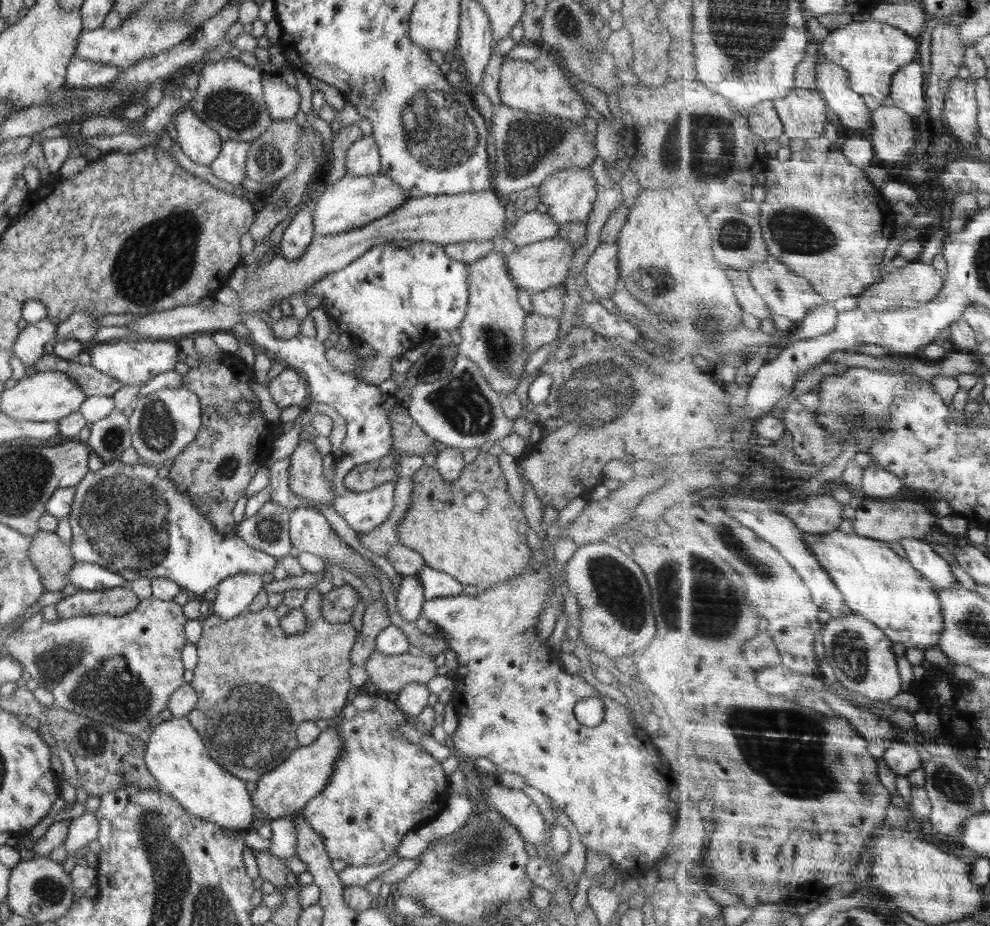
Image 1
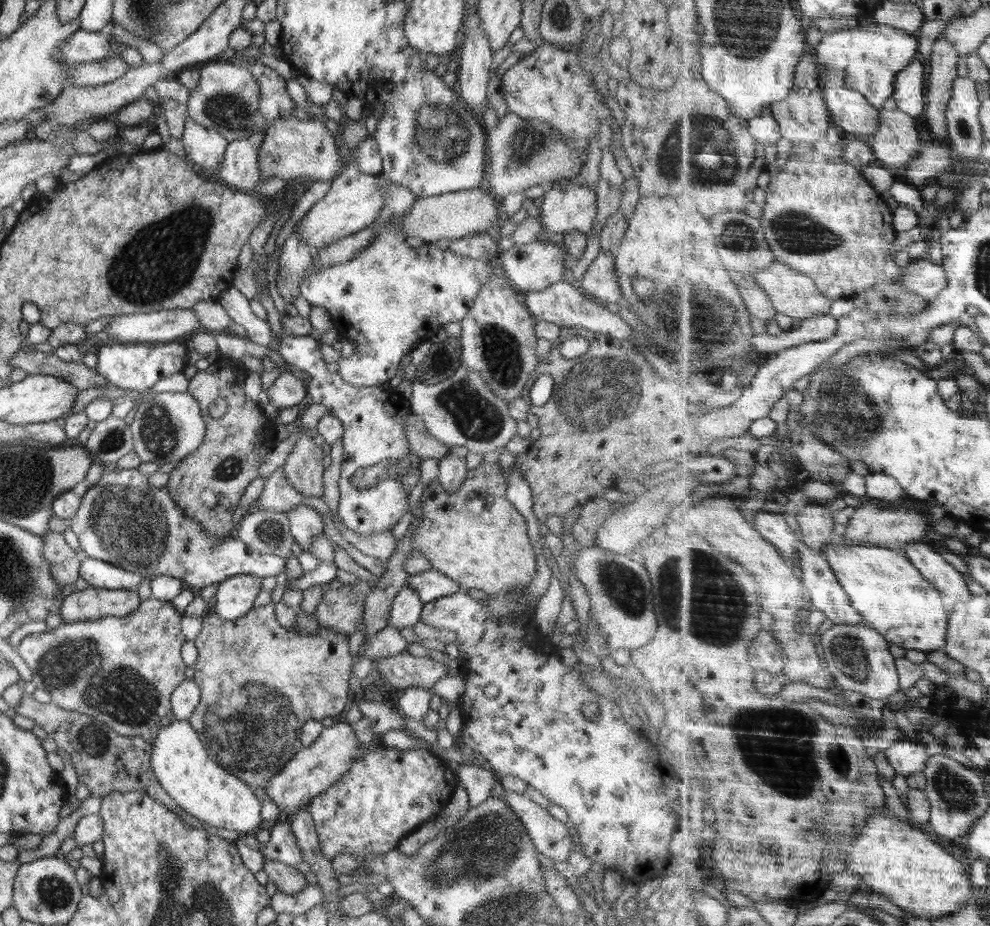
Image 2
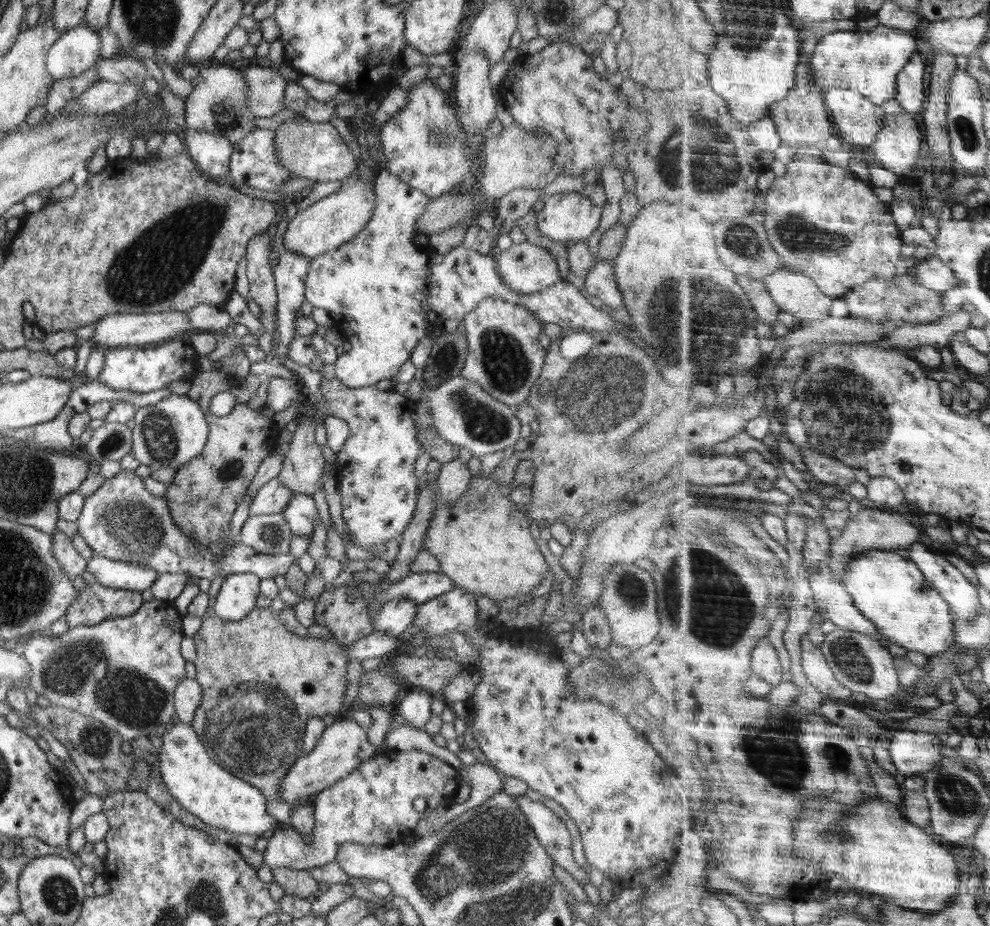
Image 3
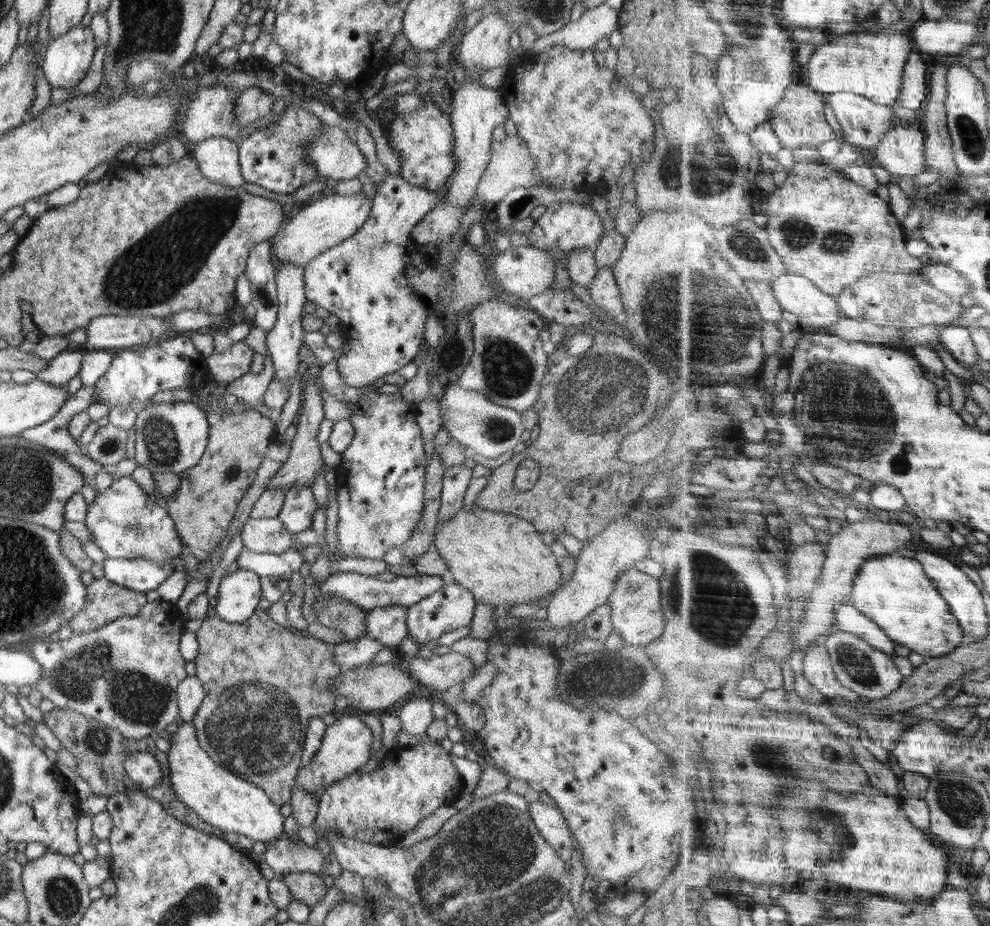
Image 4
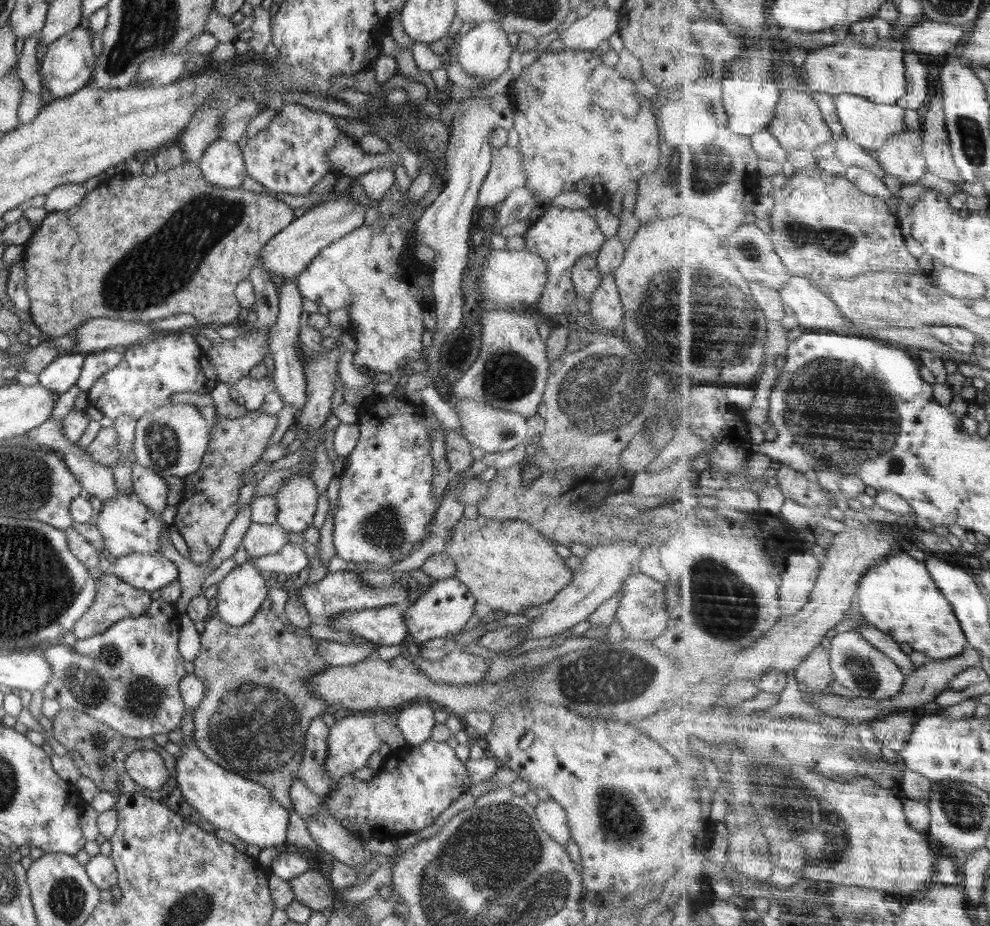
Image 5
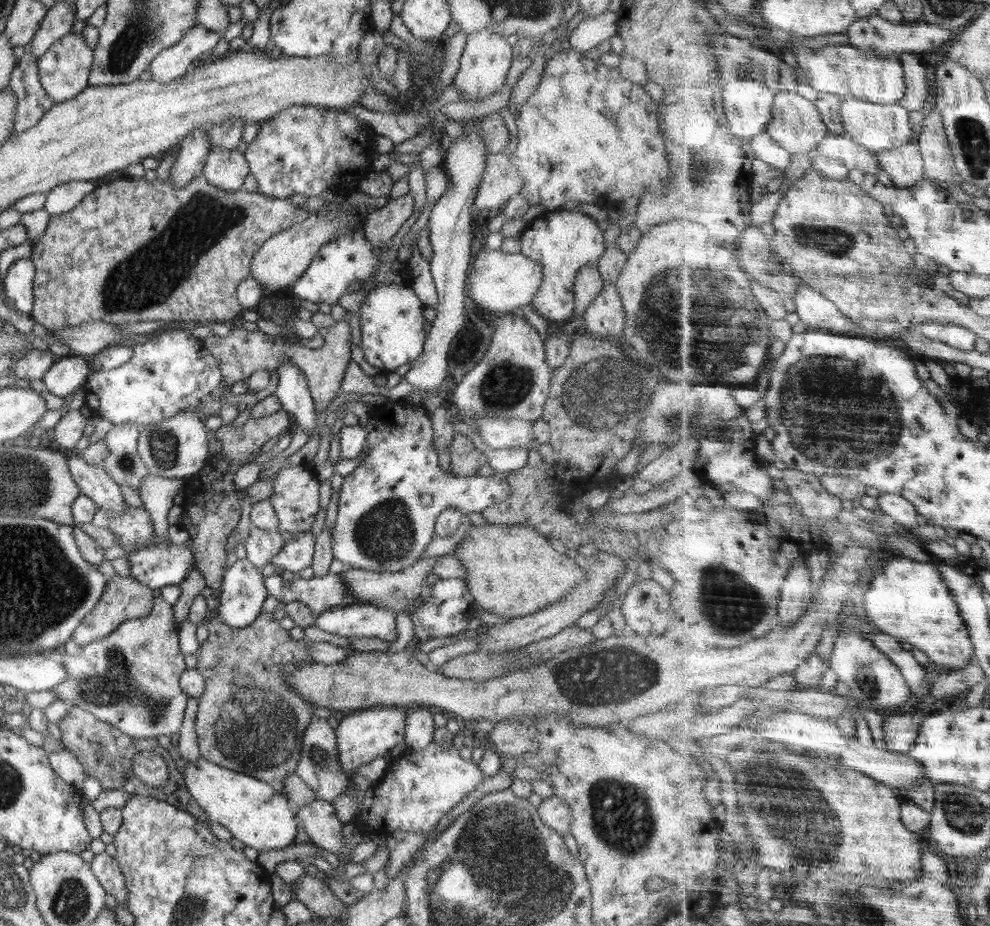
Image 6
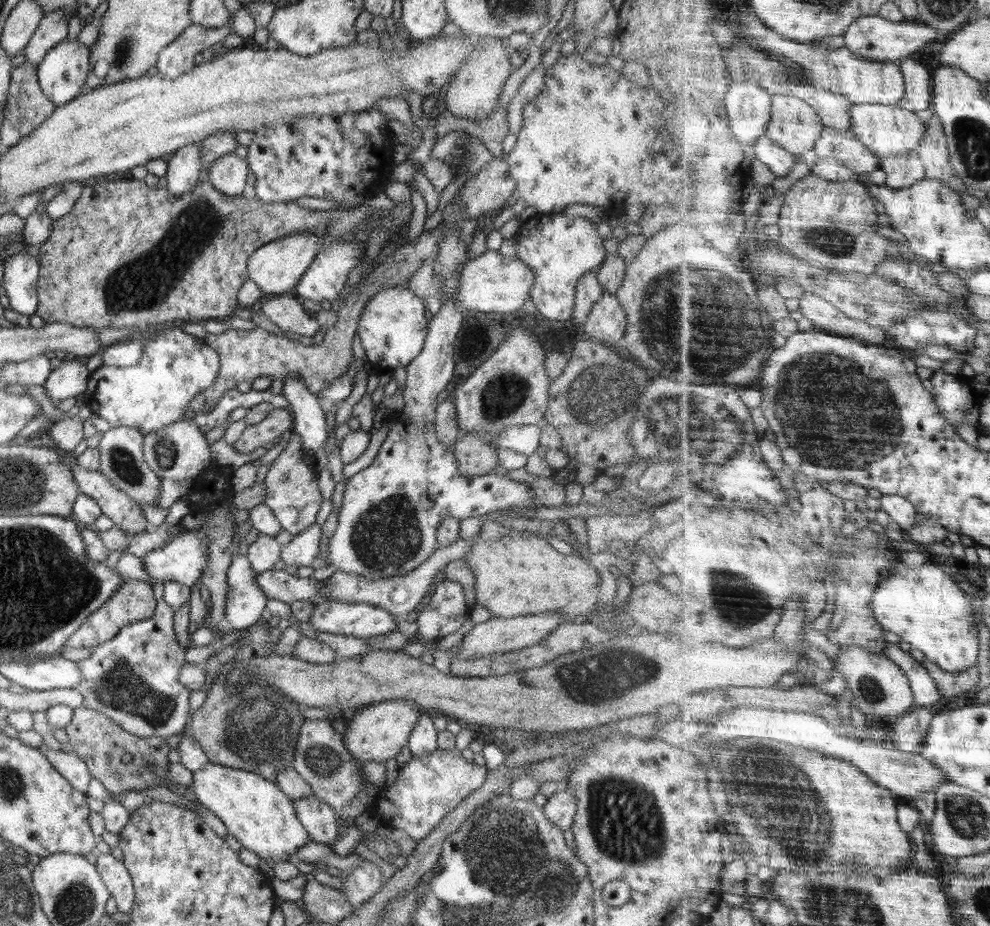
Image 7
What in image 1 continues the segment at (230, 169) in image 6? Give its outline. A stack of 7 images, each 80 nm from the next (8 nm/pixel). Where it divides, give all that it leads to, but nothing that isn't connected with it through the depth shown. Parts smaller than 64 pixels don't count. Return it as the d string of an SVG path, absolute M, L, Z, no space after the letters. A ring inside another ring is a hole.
M188 106L181 108L173 118L182 152L198 164L209 166L218 156L223 140Z

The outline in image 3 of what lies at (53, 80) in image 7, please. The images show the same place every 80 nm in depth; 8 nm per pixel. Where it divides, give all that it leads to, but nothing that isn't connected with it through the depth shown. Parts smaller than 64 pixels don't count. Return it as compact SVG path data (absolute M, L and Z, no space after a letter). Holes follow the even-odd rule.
M84 25L63 32L46 55L46 68L54 81L82 74L100 55L98 32Z

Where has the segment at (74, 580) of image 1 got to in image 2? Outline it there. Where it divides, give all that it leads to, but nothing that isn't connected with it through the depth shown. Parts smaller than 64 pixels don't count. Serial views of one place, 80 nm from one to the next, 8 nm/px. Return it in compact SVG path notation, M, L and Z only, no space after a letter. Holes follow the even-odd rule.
M82 557L79 568L79 577L84 578L89 586L110 589L136 590L140 580L145 578L141 574L128 572L113 564L96 560L95 558Z

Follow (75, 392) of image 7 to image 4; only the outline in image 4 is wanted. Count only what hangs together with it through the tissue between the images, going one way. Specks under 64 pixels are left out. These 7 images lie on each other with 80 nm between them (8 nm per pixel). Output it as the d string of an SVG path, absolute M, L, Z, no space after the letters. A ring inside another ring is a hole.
M66 349L48 364L46 370L38 374L37 379L59 387L66 387L70 379L79 374L82 360L83 356L80 352Z

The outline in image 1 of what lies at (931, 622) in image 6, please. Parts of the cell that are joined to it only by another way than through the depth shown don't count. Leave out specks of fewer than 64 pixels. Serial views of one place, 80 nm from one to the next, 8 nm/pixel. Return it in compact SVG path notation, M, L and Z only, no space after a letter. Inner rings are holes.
M839 529L818 536L805 532L805 542L845 594L848 606L873 620L894 642L903 643L907 649L912 647L927 649L940 644L945 630L945 615L939 588L934 581L919 572L910 559L902 557L886 541L862 536L856 532L842 532Z

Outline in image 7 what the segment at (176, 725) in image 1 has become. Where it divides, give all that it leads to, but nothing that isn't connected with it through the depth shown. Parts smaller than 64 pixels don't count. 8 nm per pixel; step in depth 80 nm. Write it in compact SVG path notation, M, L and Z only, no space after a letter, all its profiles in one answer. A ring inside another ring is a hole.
M211 763L193 775L190 777L194 780L192 786L197 800L222 820L227 832L238 839L243 848L260 858L274 858L275 862L298 862L292 855L312 839L298 820L294 800L276 783L254 772Z

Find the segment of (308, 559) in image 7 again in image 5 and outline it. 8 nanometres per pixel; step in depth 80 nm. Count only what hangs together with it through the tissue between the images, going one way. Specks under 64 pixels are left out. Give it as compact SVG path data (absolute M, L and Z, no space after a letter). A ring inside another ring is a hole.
M290 541L278 553L253 559L248 557L247 561L263 574L285 574L292 577L296 577L300 570L304 570L308 566L308 557L305 549L298 543L290 543Z

